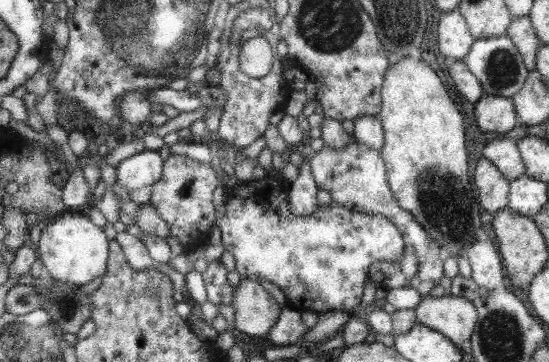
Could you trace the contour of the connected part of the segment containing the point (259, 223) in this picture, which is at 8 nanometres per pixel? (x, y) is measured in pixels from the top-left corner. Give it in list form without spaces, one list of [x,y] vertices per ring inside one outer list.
[[[280,175],[265,176],[265,178],[258,181],[240,181],[231,188],[226,187],[223,208],[225,212],[221,217],[216,218],[216,225],[219,227],[222,236],[222,244],[227,250],[231,252],[235,258],[236,270],[239,272],[241,278],[261,278],[261,280],[269,280],[271,284],[279,286],[287,298],[287,306],[291,309],[299,310],[301,313],[305,311],[313,311],[316,313],[341,311],[350,313],[356,307],[360,307],[363,292],[365,292],[365,282],[367,282],[367,272],[369,266],[373,262],[381,261],[396,261],[402,258],[404,253],[405,240],[402,233],[393,224],[393,221],[383,215],[370,215],[369,213],[360,213],[345,208],[344,205],[332,201],[328,206],[318,206],[310,215],[297,215],[292,211],[291,201],[289,195],[291,194],[292,185],[285,181]]]

